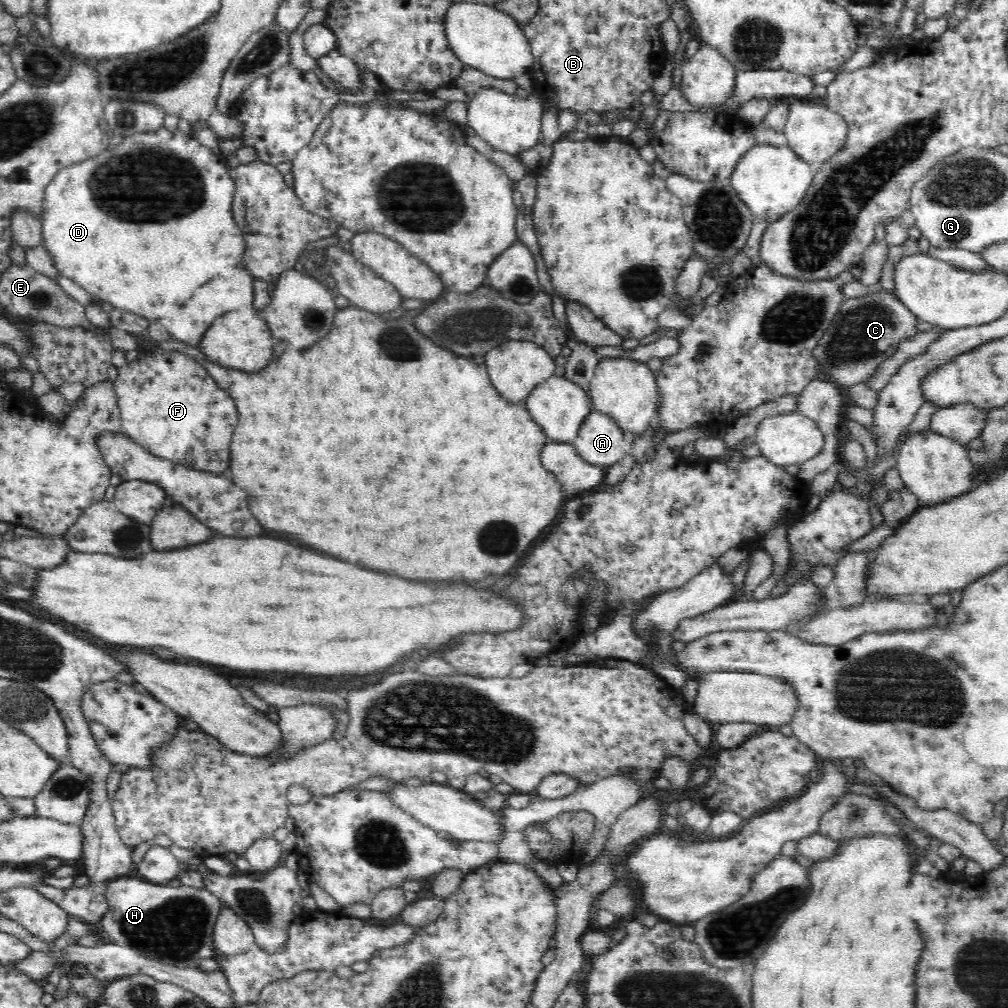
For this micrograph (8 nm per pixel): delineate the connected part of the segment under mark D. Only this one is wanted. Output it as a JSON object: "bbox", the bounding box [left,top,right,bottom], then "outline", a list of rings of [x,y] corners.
{"bbox":[41,127,245,318],"outline":[[[162,127],[156,131],[135,133],[132,146],[136,150],[140,146],[164,148],[174,156],[182,154],[184,148],[198,148],[190,158],[202,178],[204,204],[196,212],[170,222],[134,224],[110,216],[94,204],[90,190],[92,170],[114,154],[108,148],[104,154],[62,170],[45,188],[41,218],[43,247],[52,255],[60,274],[89,292],[96,303],[109,302],[138,316],[168,318],[170,312],[178,310],[176,306],[180,302],[192,296],[196,286],[202,286],[216,276],[210,272],[214,268],[206,268],[206,240],[226,254],[226,264],[230,262],[226,268],[232,268],[245,251],[244,234],[231,213],[235,182],[229,174],[228,164],[201,145],[192,134],[180,133],[177,129],[169,132]]]}

